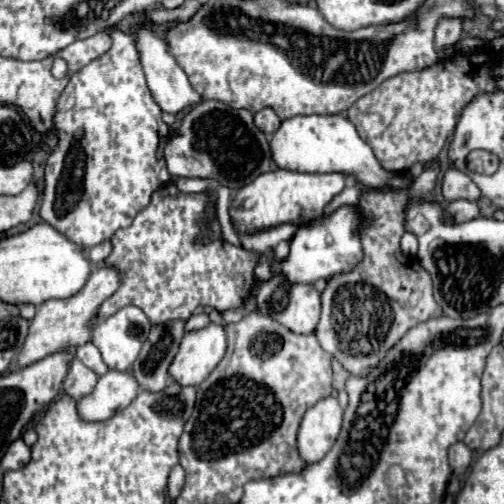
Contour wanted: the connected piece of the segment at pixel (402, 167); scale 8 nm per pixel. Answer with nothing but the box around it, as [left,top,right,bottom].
[348,49,498,173]

